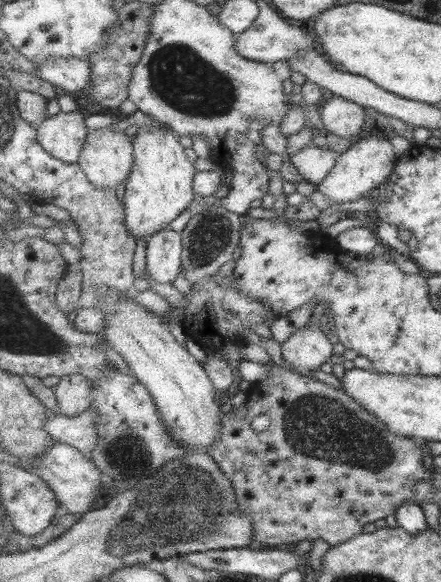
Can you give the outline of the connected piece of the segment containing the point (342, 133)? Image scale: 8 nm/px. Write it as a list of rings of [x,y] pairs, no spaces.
[[[335,96],[320,105],[325,127],[333,137],[342,144],[356,140],[366,123],[364,107],[347,101],[341,96]]]

